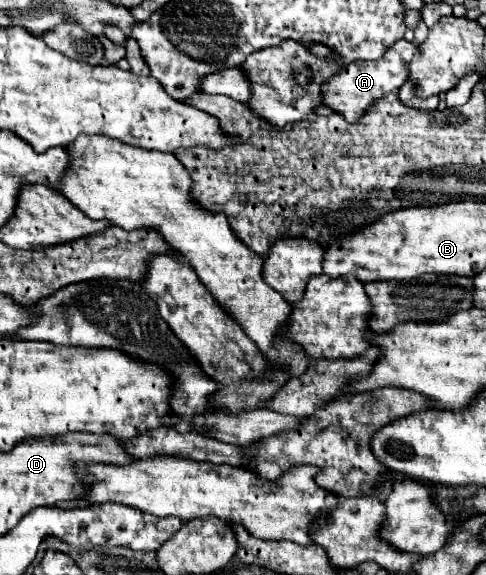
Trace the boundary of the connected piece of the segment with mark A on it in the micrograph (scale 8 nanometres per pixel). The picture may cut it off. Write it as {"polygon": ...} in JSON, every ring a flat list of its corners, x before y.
{"polygon":[[400,39,396,45,388,47,384,57,376,61,354,61,346,65,346,69,324,83,324,105,332,107,336,113,342,113,348,123,360,123,360,117,364,117,372,103,376,103,384,93,398,91,400,85,404,85,408,79,408,65,416,55,420,55,418,45]]}

